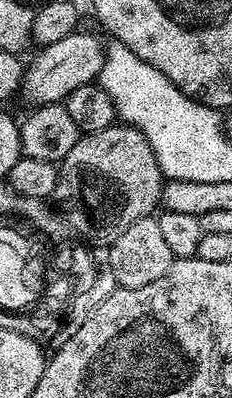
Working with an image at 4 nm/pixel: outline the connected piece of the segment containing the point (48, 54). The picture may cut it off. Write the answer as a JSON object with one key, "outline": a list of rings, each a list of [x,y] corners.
{"outline":[[[75,30],[68,38],[60,38],[60,42],[43,44],[37,49],[38,57],[23,71],[20,97],[26,106],[39,104],[61,104],[72,90],[85,84],[97,81],[100,70],[104,66],[106,44],[98,36],[90,32]]]}

